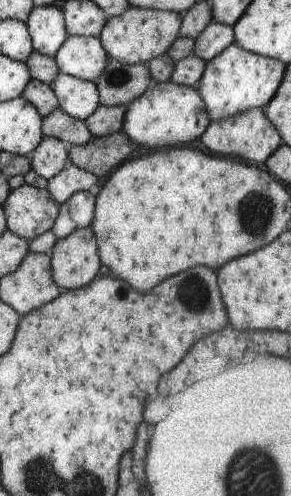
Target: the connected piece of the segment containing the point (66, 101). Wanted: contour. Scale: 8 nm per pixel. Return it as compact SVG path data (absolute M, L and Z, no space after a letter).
M59 71L50 84L58 97L59 108L84 121L101 104L97 82L83 80Z

